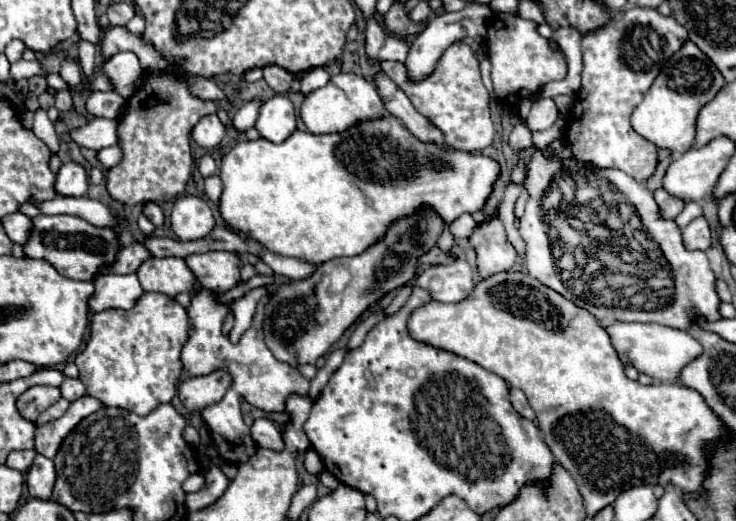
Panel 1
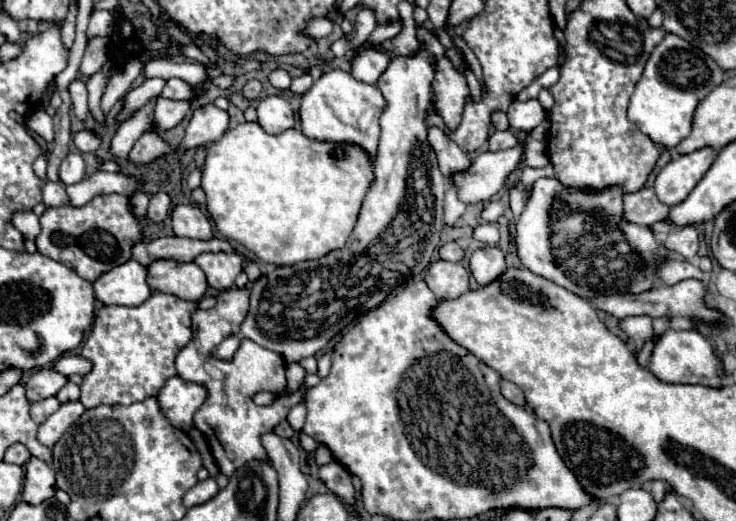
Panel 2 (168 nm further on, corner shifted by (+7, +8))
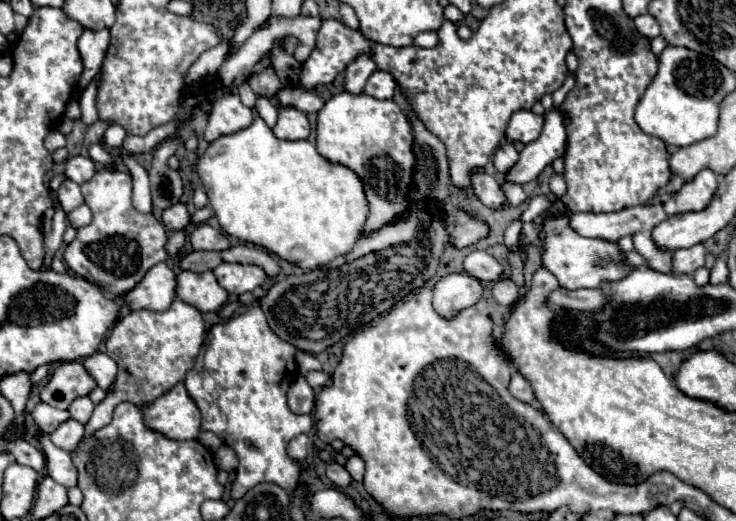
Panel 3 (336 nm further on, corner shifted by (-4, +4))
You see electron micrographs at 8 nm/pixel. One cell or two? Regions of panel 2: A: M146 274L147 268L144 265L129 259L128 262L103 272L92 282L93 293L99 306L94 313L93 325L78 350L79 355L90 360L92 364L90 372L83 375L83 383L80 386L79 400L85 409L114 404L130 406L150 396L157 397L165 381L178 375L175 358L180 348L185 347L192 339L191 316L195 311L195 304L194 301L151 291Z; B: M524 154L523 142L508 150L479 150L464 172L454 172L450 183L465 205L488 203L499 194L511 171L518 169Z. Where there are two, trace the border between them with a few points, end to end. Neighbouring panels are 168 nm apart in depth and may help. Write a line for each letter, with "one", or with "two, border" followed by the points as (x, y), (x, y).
A: two, border (152, 291), (143, 302), (137, 305), (102, 304), (99, 306)
B: one

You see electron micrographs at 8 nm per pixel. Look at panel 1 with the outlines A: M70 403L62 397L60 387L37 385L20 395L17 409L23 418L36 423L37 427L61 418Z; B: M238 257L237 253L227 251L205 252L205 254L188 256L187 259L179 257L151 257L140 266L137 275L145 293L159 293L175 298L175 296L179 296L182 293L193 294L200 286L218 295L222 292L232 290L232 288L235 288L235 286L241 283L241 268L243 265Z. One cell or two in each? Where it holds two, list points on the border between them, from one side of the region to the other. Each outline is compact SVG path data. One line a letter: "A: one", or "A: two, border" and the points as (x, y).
A: two, border (61, 397), (44, 409), (35, 419), (36, 422)
B: two, border (185, 259), (185, 264), (194, 273), (198, 286)

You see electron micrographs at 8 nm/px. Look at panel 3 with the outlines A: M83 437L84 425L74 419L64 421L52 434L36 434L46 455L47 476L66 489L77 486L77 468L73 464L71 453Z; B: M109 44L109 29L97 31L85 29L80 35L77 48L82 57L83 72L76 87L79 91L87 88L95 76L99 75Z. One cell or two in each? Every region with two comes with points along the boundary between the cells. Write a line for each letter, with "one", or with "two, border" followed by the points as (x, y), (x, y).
A: two, border (49, 434), (50, 440), (53, 443), (70, 453)
B: one

